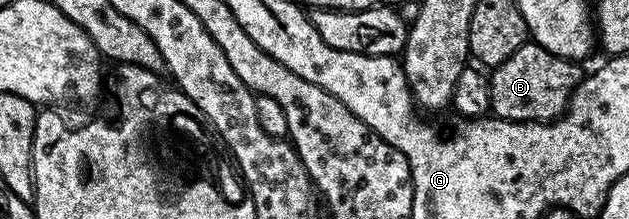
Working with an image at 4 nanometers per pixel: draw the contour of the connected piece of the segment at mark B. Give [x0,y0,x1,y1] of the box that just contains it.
[490,40,580,122]

